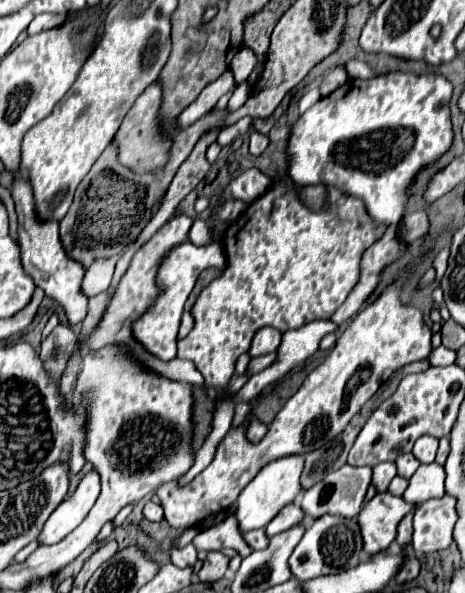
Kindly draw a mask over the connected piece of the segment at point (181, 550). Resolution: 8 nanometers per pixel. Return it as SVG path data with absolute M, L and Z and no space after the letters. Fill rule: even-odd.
M193 543L185 545L185 547L175 547L171 551L171 563L175 563L177 567L193 567L197 563L197 549Z

